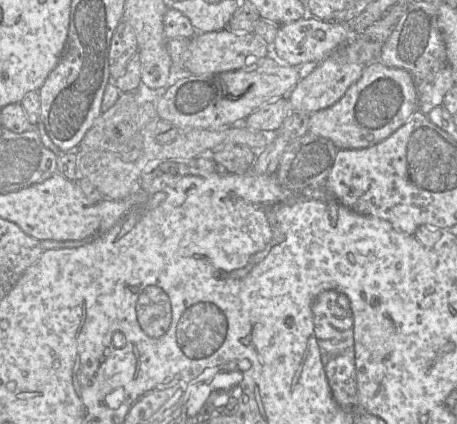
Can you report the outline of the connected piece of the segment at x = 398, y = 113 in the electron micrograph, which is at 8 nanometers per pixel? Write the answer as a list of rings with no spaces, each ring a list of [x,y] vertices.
[[[379,60],[366,65],[361,77],[332,106],[310,114],[309,131],[330,139],[339,149],[360,149],[377,144],[404,125],[418,110],[412,76]]]

